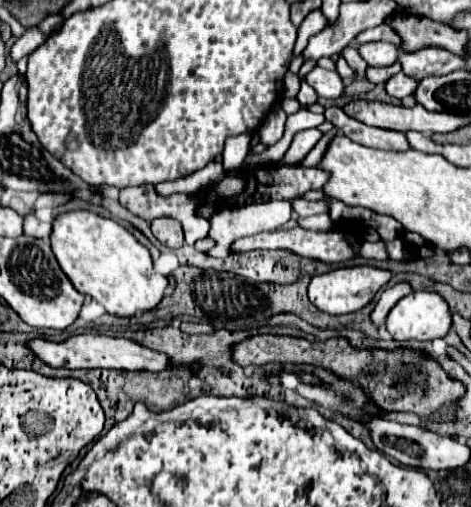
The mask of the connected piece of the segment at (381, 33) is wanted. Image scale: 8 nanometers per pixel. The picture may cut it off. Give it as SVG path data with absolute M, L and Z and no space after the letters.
M379 25L379 27L373 27L373 29L365 29L363 33L359 33L353 41L353 45L363 45L363 43L369 43L369 41L389 41L393 45L399 47L399 35L389 27L389 25Z

